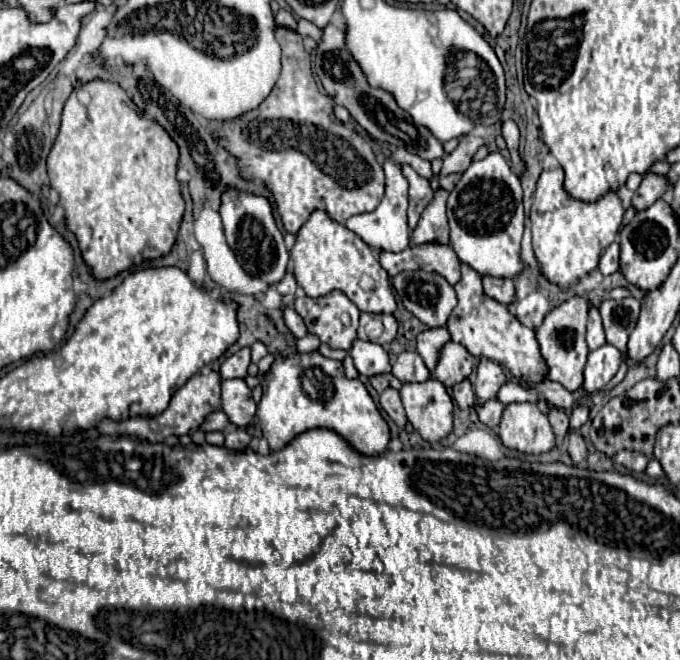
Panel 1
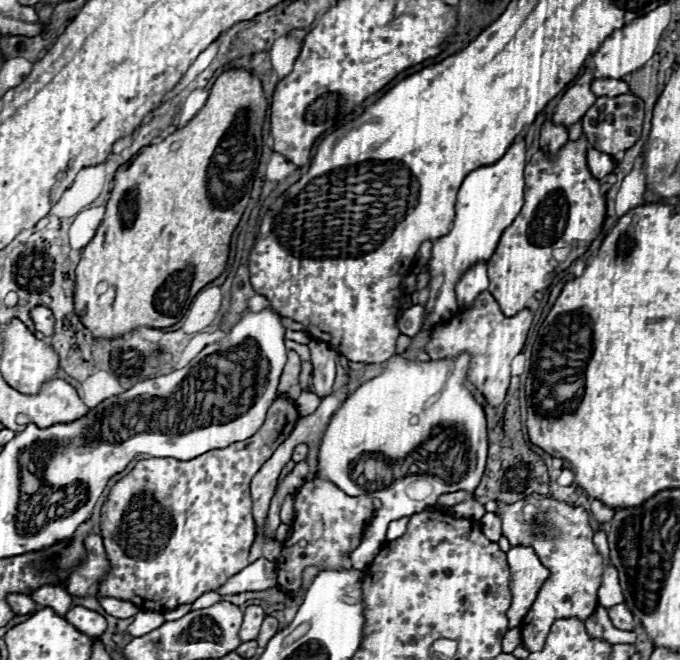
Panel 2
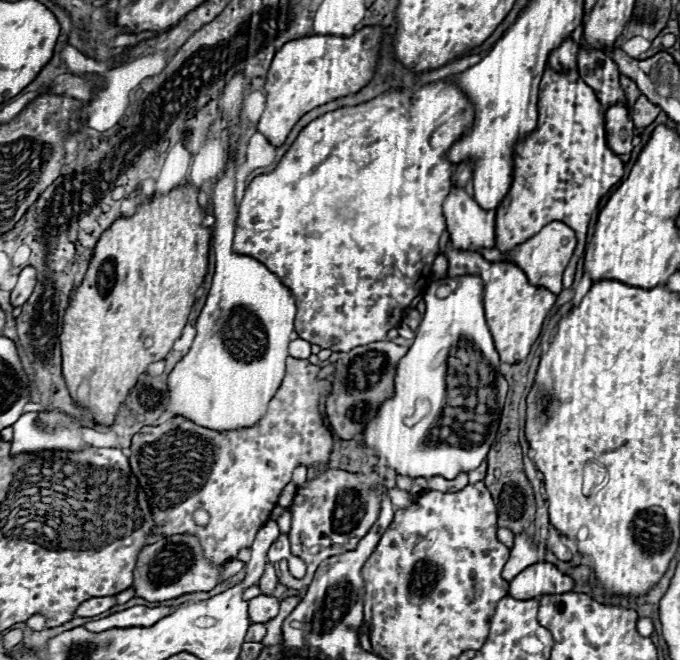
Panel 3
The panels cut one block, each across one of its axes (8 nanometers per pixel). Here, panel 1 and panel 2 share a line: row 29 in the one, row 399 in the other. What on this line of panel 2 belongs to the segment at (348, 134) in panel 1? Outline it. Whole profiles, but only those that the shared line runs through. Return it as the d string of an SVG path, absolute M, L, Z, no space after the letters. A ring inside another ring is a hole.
M276 398L268 408L264 426L244 442L210 450L186 462L176 458L140 460L128 476L116 482L100 510L100 536L104 538L110 570L102 578L98 598L112 596L128 600L140 610L168 612L182 604L192 604L204 592L224 586L234 574L242 572L250 564L248 552L254 542L250 480L290 436L296 422L296 404L288 398Z

